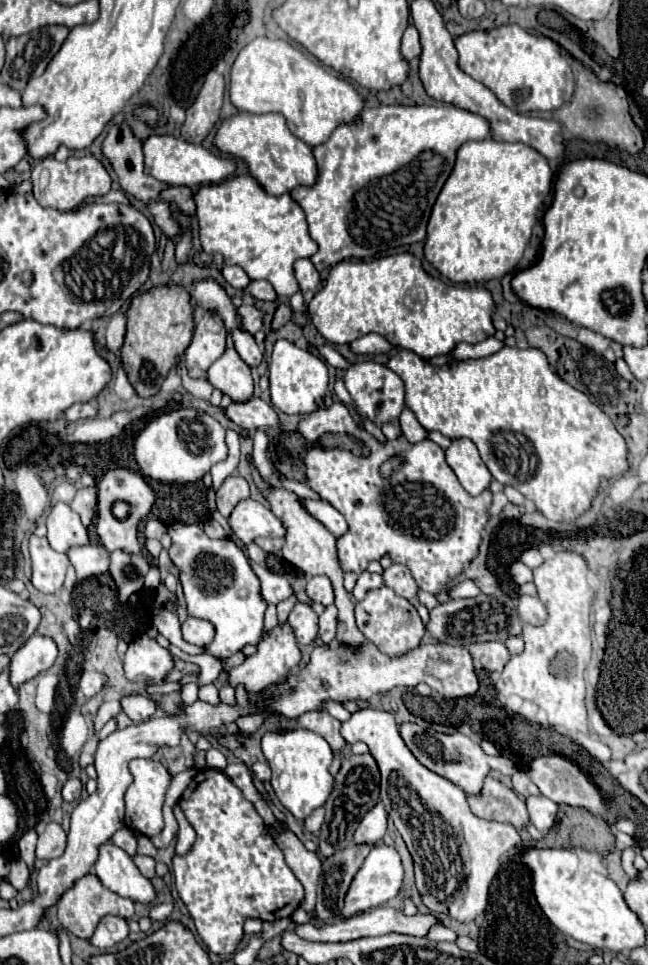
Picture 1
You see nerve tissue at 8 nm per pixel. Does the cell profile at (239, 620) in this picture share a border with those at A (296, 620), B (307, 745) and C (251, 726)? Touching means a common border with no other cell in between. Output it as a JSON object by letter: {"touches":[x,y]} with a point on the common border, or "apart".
{"A":"apart","B":"apart","C":"apart"}

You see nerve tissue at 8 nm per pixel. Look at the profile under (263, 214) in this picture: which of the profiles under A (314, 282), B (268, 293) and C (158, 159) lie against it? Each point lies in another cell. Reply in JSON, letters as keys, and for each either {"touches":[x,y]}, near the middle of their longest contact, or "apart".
{"A":{"touches":[294,272]},"B":{"touches":[270,283]},"C":{"touches":[214,183]}}

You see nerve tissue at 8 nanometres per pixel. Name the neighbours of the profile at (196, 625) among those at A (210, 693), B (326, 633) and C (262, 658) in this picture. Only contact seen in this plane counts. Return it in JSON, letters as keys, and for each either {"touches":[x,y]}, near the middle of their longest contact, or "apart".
{"A":"apart","B":"apart","C":"apart"}

